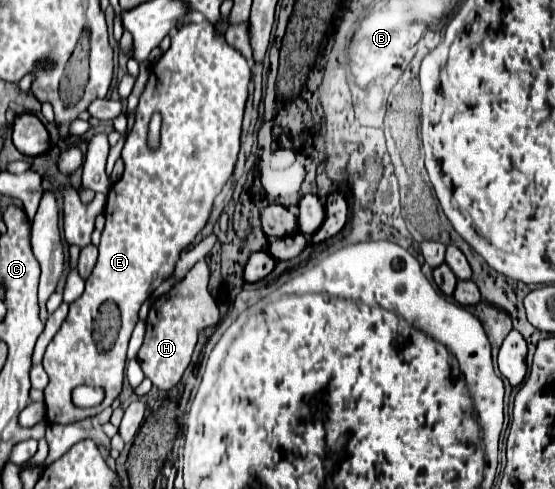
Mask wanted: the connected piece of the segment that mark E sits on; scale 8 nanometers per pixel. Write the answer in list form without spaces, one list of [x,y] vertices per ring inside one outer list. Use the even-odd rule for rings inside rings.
[[[211,22],[201,24],[183,24],[179,32],[171,38],[171,48],[161,56],[159,62],[151,68],[151,78],[141,94],[137,106],[137,120],[135,126],[125,140],[121,158],[125,162],[125,172],[117,184],[113,184],[109,192],[109,200],[105,206],[105,230],[101,234],[99,244],[99,258],[95,270],[85,282],[83,296],[71,304],[69,316],[65,318],[61,330],[49,342],[43,368],[49,376],[49,384],[44,389],[44,403],[46,406],[47,422],[53,424],[73,424],[85,418],[93,418],[105,408],[113,404],[113,400],[121,394],[123,376],[127,364],[127,348],[131,332],[137,324],[137,312],[141,304],[151,296],[151,292],[169,276],[175,268],[179,254],[187,248],[195,236],[201,232],[209,218],[215,196],[227,184],[237,154],[239,154],[239,134],[241,134],[241,120],[247,100],[247,86],[251,80],[251,70],[247,60],[233,50],[223,36],[215,36],[215,28]],[[159,112],[163,116],[161,124],[161,142],[159,148],[149,148],[147,144],[147,130],[149,118]],[[103,294],[115,294],[115,304],[121,312],[121,330],[115,346],[109,352],[99,352],[93,342],[93,320],[103,304]],[[79,384],[101,386],[105,388],[105,400],[95,408],[75,408],[71,402],[71,390]]]

